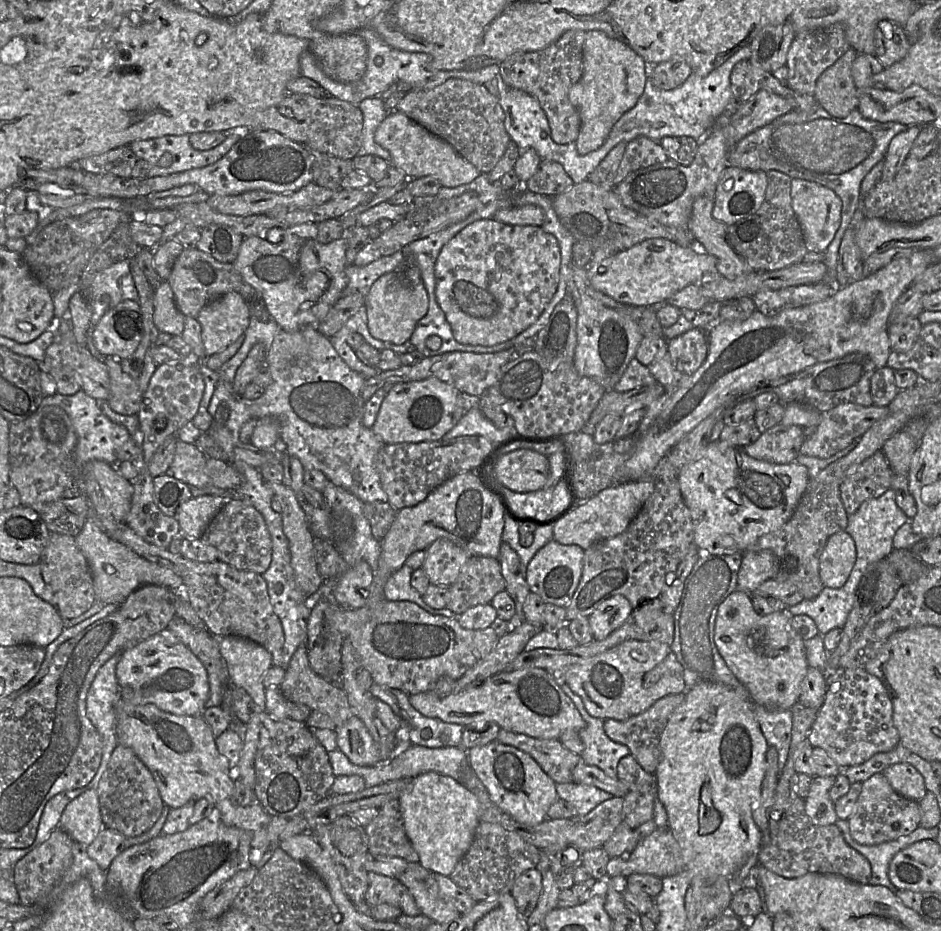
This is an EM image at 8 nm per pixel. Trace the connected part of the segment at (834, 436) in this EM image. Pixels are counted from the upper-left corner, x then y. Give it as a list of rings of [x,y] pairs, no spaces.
[[[841,403],[821,414],[819,424],[805,438],[799,454],[821,459],[828,458],[860,438],[876,421],[885,418],[888,413],[888,408],[883,406],[864,407],[853,403]]]

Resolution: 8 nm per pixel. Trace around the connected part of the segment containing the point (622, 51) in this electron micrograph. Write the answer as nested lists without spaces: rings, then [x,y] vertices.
[[[599,30],[585,32],[582,48],[582,64],[582,76],[570,88],[569,100],[579,112],[581,118],[580,132],[575,141],[576,148],[580,155],[585,155],[601,147],[614,124],[625,112],[635,106],[644,91],[647,76],[645,61],[641,56],[622,41],[611,38]]]

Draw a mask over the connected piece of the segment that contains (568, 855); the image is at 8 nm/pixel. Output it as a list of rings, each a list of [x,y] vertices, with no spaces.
[[[568,845],[551,857],[550,870],[560,890],[572,888],[575,884],[573,878],[577,868],[582,865],[583,853],[576,845]]]

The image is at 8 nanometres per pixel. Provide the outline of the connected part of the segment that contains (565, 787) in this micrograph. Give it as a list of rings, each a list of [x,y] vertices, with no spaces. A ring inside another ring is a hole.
[[[556,783],[556,791],[558,797],[570,803],[576,810],[576,817],[586,816],[591,810],[604,801],[613,797],[612,794],[603,791],[592,785],[578,784],[578,783]]]

